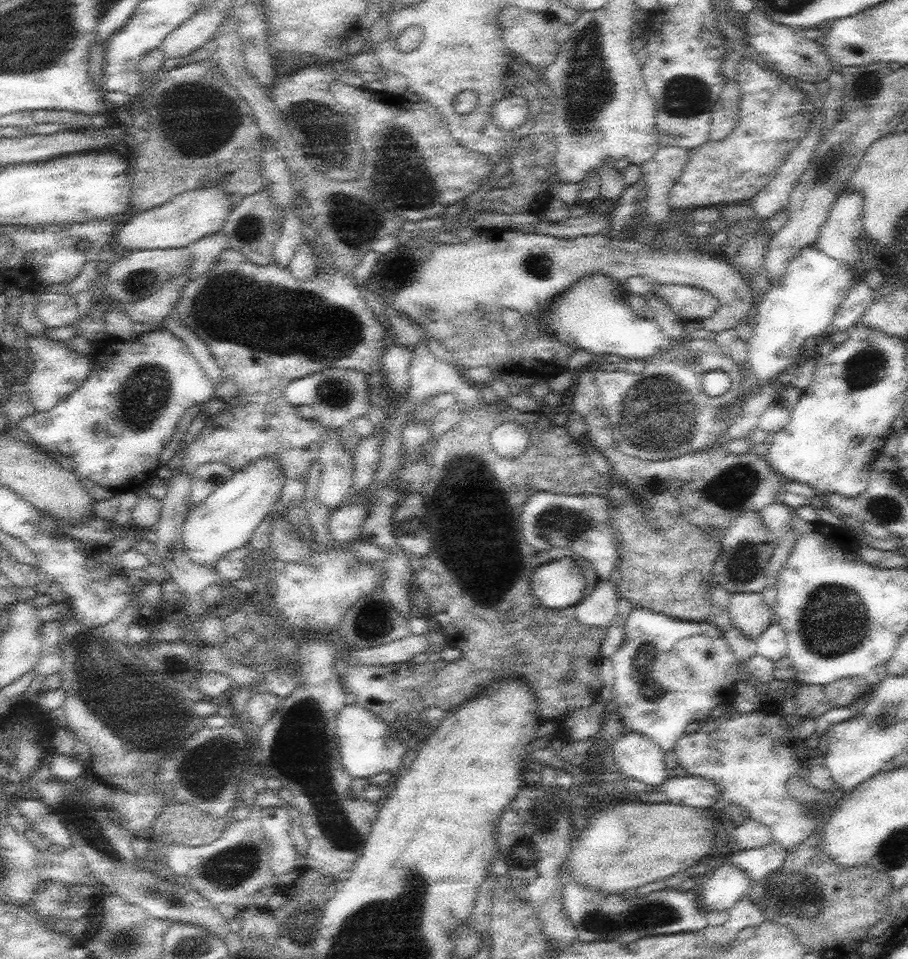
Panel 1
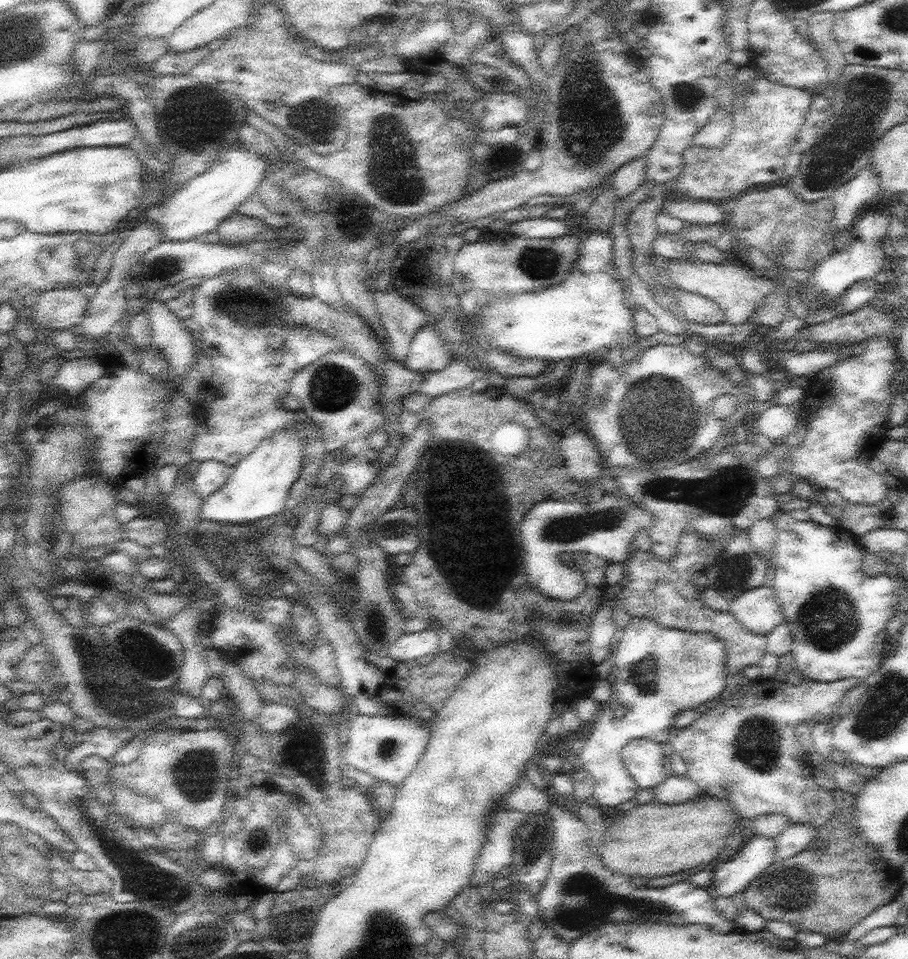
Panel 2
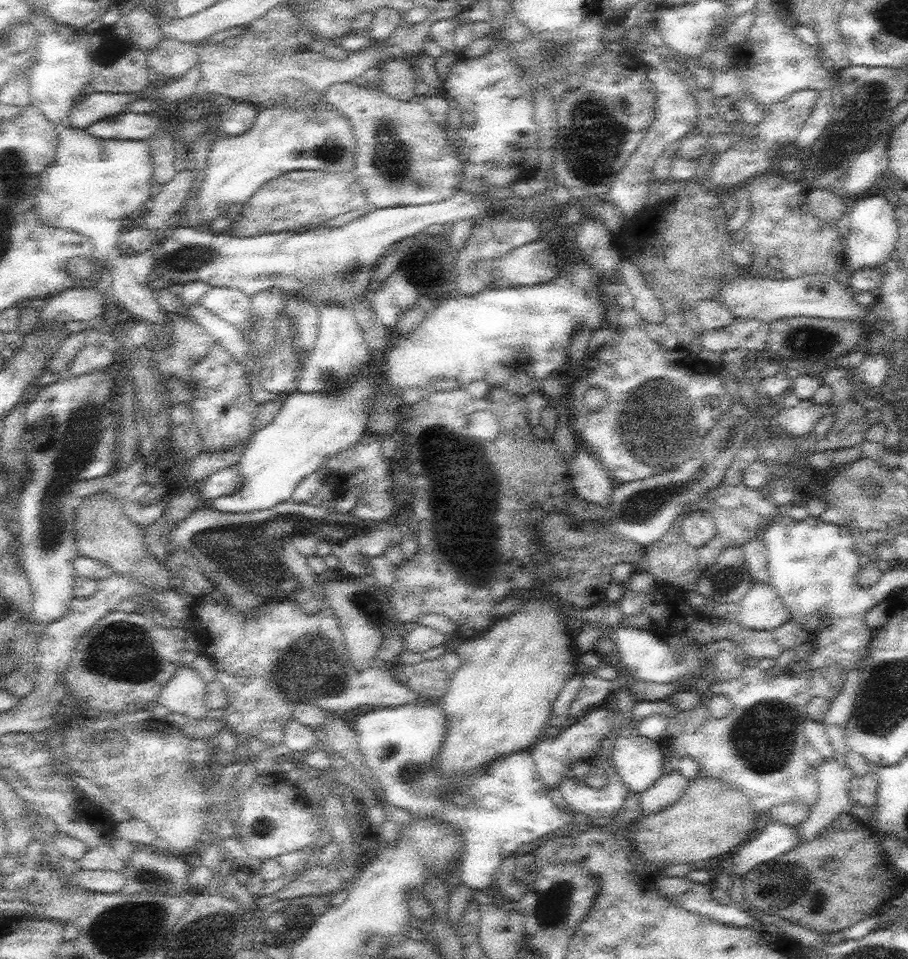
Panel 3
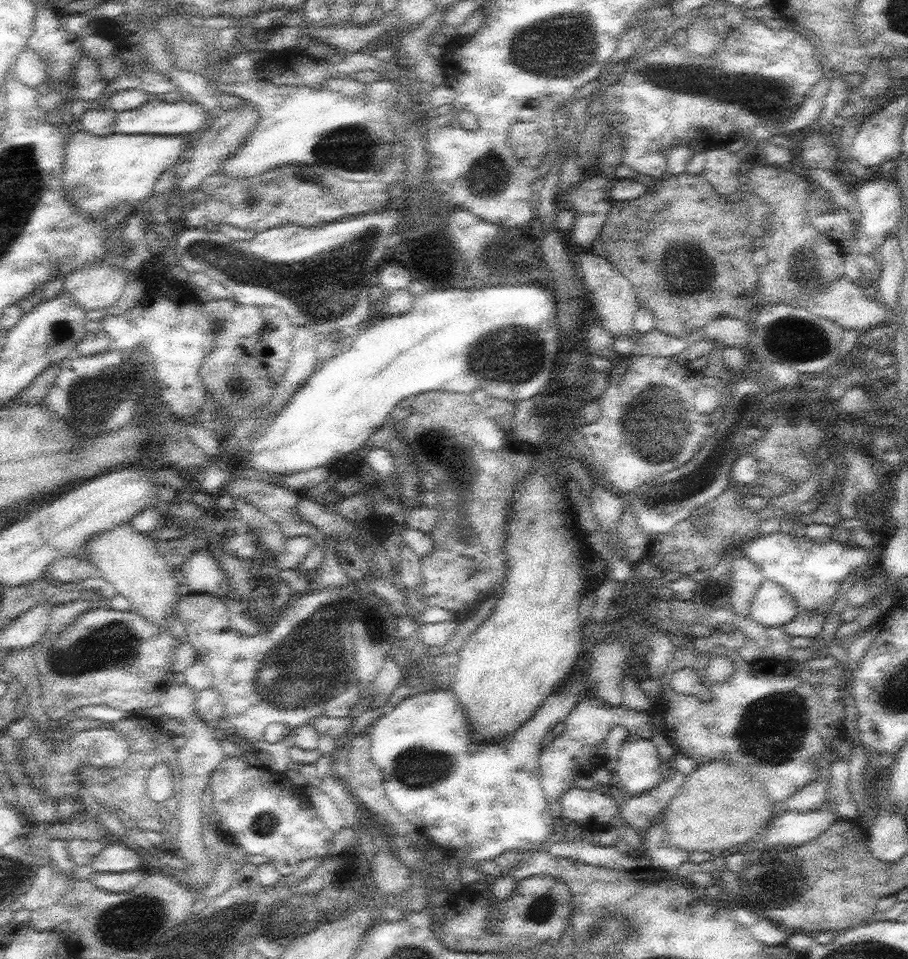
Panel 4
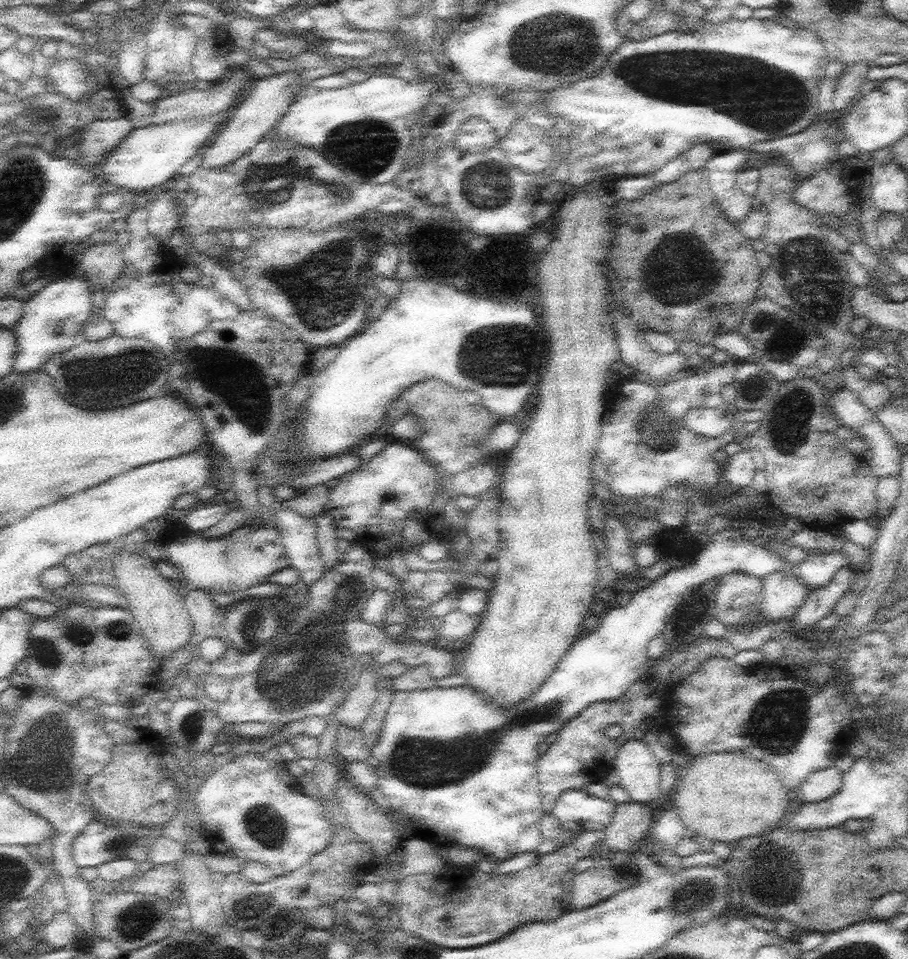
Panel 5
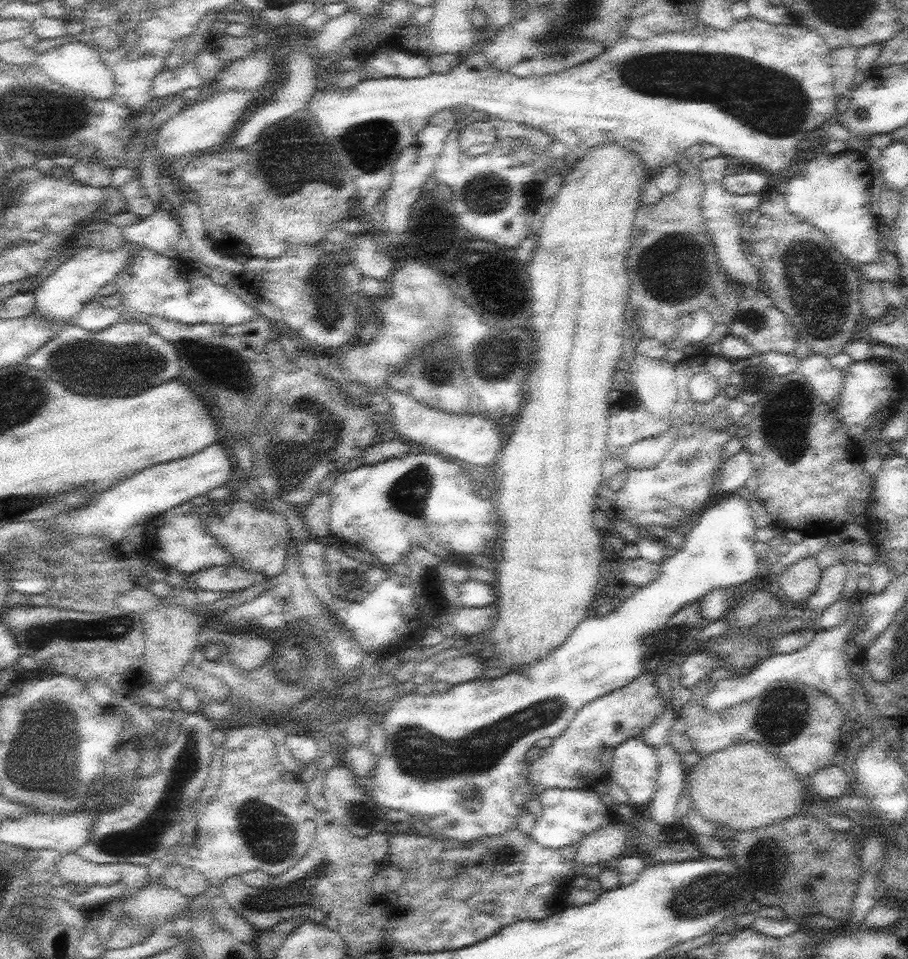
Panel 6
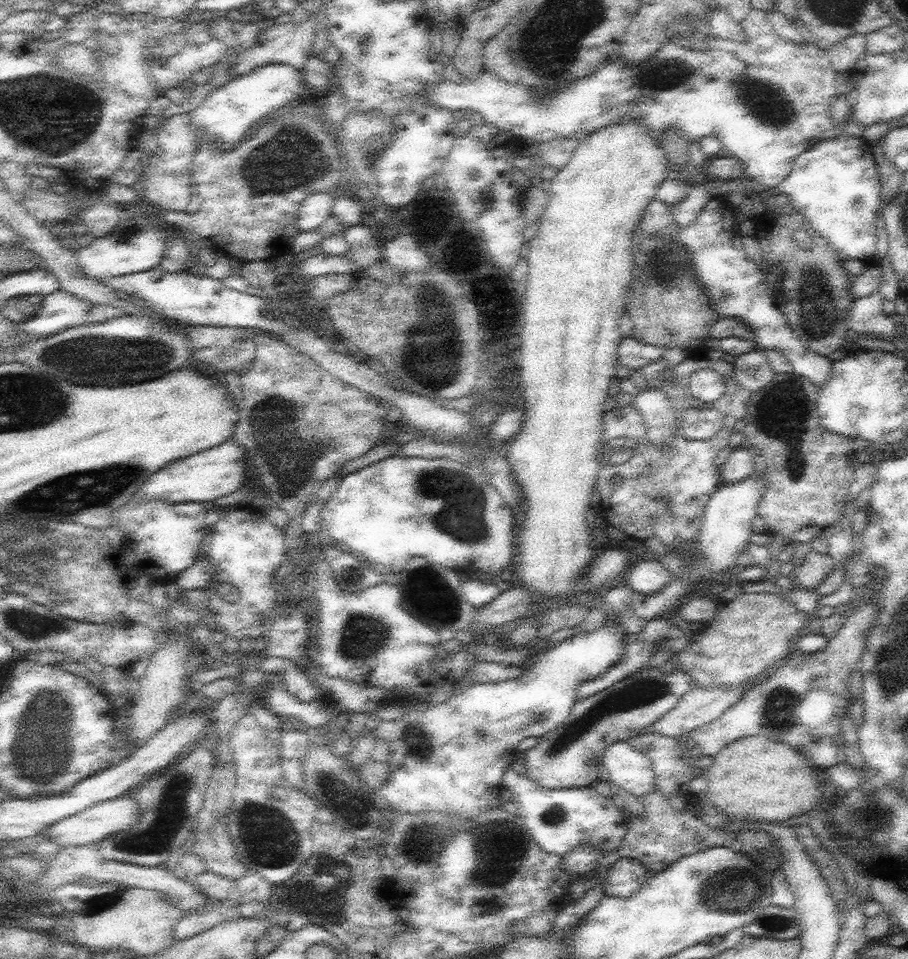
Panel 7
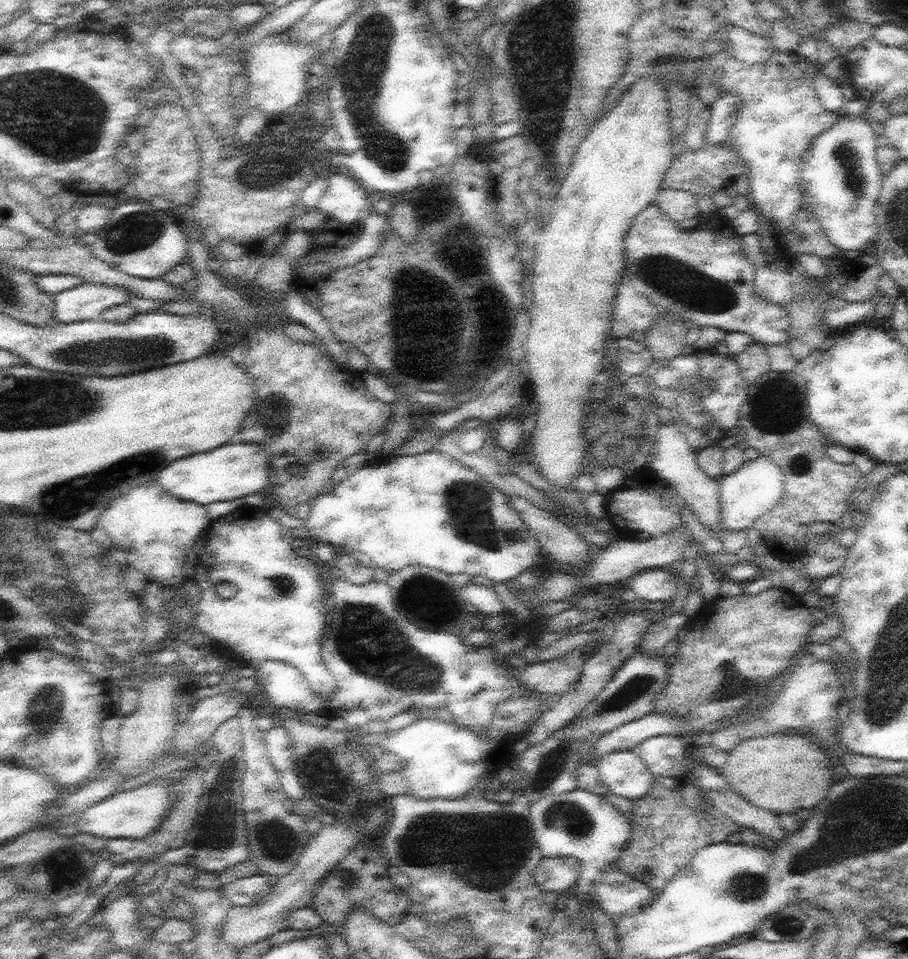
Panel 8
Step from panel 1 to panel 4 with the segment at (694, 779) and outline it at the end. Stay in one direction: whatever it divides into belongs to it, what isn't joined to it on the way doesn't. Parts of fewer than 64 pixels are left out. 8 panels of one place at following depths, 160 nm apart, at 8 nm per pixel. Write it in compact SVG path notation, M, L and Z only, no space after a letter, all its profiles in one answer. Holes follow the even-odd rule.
M668 764L663 781L640 796L626 796L621 813L627 826L637 832L647 833L670 804L678 789L686 780L686 775Z

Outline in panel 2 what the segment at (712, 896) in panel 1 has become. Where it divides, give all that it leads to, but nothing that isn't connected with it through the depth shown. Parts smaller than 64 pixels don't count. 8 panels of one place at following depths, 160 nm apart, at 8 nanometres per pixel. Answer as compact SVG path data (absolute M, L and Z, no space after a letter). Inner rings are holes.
M755 835L748 843L738 849L732 860L728 860L714 871L712 883L707 887L710 894L714 897L731 897L735 892L743 892L748 883L758 878L758 875L761 875L776 860L776 843L777 837Z

